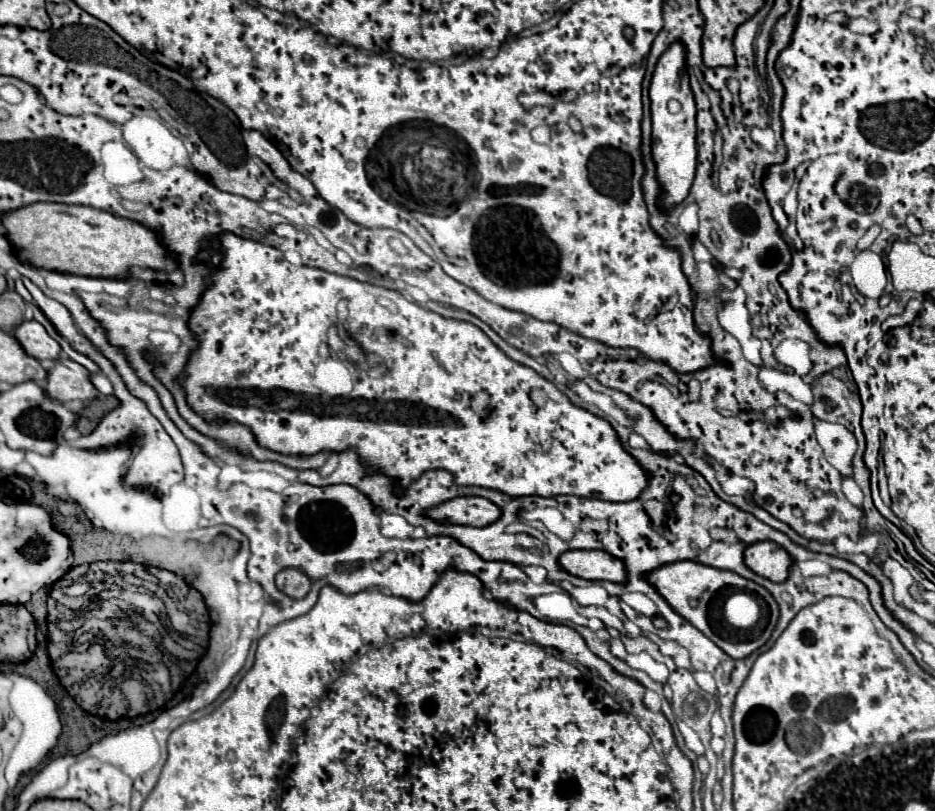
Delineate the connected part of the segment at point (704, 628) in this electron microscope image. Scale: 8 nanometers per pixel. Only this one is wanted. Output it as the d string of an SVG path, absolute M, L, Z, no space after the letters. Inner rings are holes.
M685 560L685 562L665 564L661 568L651 570L647 574L647 582L659 592L659 596L663 596L667 600L667 604L679 616L683 616L687 622L691 622L695 628L699 628L707 638L711 638L731 658L747 658L751 652L761 648L769 640L769 636L771 636L771 632L777 624L777 618L779 618L777 602L773 600L773 596L763 586L759 586L751 580L745 580L745 578L733 574L733 572L717 570L717 568L705 566L705 564L699 564L699 562ZM735 592L747 592L757 600L757 604L761 608L761 618L753 628L741 630L741 628L731 626L725 620L723 604Z

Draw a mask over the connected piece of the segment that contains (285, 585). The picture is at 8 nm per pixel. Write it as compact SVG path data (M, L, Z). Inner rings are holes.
M281 570L275 578L275 584L283 594L287 594L289 598L297 598L297 600L305 598L311 588L309 578L305 578L301 570Z

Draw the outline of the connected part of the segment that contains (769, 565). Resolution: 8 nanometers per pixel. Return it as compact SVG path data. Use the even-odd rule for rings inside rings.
M755 542L743 550L747 568L771 582L783 582L789 574L789 554L775 542Z

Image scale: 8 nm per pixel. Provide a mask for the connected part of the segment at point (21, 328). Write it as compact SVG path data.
M25 320L13 330L15 340L21 344L21 348L37 358L37 360L57 360L57 354L61 352L59 344L45 332L45 328L35 320Z

